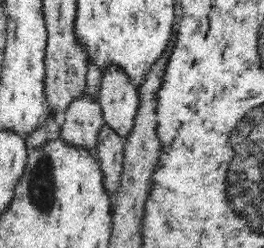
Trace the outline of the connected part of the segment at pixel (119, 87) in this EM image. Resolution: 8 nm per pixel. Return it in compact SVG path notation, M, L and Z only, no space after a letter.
M108 68L102 75L99 104L105 125L122 140L132 132L136 114L141 106L138 90L115 68Z

